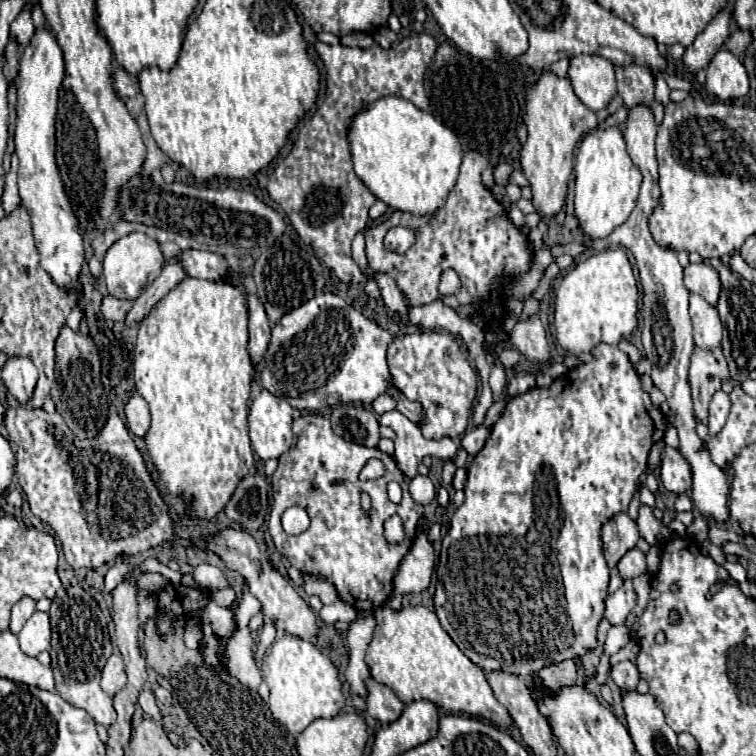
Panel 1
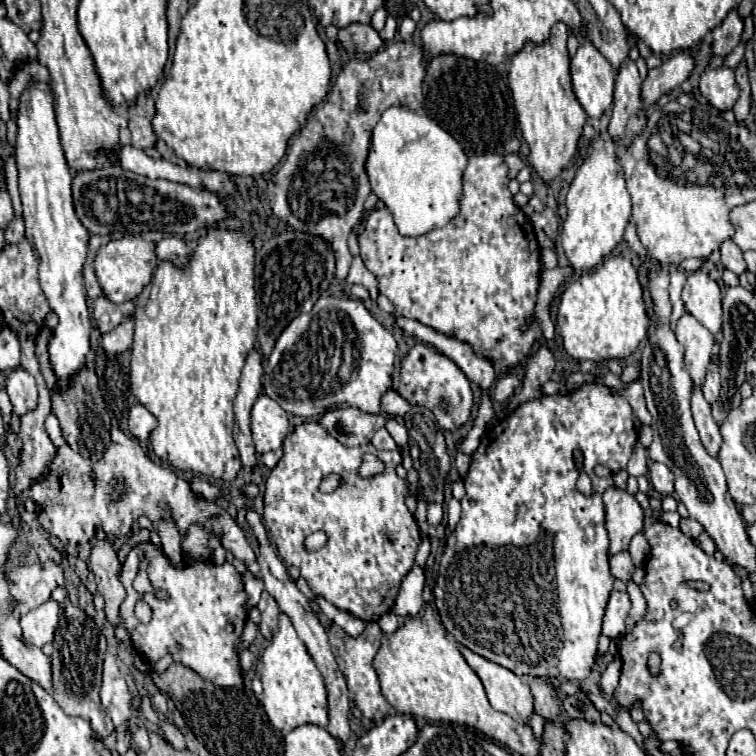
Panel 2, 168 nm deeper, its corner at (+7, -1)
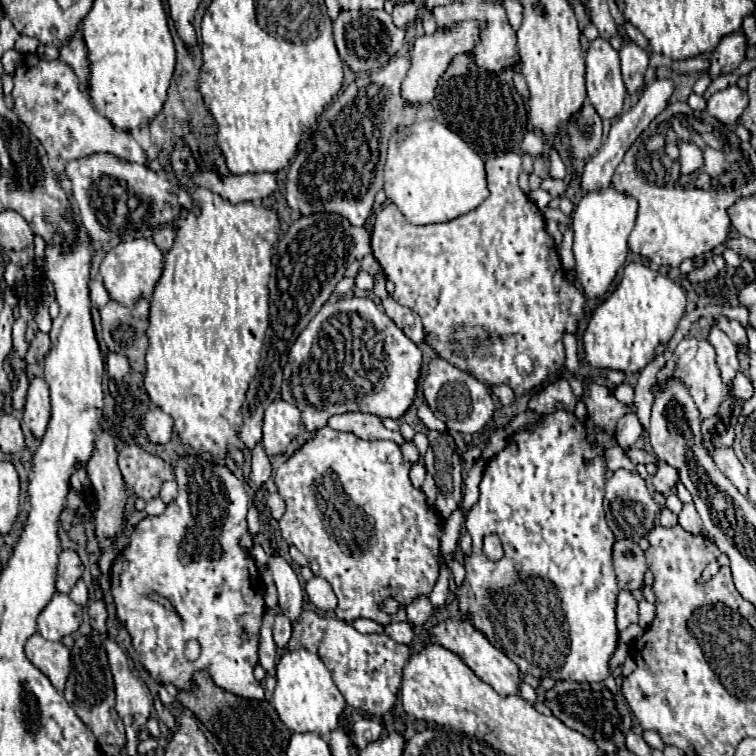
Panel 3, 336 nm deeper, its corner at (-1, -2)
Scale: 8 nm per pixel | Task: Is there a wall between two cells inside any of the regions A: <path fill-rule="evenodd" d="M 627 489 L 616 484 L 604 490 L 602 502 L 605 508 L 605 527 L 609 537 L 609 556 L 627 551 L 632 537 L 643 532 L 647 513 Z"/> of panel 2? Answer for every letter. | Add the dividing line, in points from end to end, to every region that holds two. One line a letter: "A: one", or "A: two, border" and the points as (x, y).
A: one

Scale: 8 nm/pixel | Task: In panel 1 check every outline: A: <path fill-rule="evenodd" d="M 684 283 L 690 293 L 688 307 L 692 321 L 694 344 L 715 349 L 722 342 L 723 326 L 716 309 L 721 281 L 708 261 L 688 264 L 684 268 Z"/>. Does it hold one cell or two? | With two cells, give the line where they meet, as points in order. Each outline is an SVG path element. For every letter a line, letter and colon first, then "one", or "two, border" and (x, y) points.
A: two, border (690, 293), (698, 293), (710, 305), (715, 307)

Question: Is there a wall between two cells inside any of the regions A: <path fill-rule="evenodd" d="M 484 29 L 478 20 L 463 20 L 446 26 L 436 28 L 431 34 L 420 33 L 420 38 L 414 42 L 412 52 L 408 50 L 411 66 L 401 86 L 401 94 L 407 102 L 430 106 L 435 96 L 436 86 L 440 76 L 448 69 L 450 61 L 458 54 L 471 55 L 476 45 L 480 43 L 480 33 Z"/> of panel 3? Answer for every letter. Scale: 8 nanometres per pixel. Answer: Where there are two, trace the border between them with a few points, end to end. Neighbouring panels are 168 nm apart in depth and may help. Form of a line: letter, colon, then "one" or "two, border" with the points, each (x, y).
A: one

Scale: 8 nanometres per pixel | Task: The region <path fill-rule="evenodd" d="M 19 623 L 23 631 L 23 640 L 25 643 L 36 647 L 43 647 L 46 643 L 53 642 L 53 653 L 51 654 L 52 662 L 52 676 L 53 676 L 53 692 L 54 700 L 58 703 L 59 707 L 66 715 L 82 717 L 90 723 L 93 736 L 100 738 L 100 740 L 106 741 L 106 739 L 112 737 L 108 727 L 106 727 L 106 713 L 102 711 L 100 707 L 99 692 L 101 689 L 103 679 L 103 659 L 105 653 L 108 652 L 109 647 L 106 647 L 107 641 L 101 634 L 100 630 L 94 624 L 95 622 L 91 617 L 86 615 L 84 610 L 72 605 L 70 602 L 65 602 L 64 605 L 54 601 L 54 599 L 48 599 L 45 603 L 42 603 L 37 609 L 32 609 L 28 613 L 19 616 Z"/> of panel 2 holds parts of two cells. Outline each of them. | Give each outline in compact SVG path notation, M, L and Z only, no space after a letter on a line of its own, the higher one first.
M48 599L37 609L19 616L25 643L42 648L46 643L53 642L61 612L63 606L54 599Z
M65 602L62 606L63 612L61 612L61 619L59 624L57 624L53 640L54 652L51 654L53 676L53 692L51 694L66 715L82 717L82 719L90 723L93 736L95 736L96 739L100 738L100 740L106 741L106 739L112 736L110 731L108 731L108 727L106 727L106 713L104 713L102 707L100 707L101 699L99 692L103 679L103 659L105 653L109 650L109 647L106 647L104 644L108 645L108 643L100 630L96 627L97 625L94 624L93 619L86 615L81 607L76 607L70 602Z

